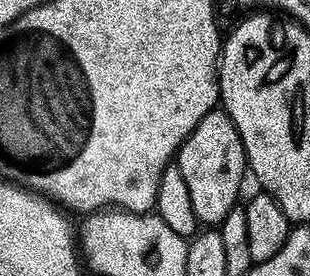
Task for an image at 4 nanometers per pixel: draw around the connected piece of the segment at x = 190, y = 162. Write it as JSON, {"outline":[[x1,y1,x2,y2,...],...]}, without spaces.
{"outline":[[209,111,207,117,195,125,195,129,181,143,175,156,175,166,183,173,183,181,187,181,198,224,221,224,231,208,238,206,237,194,241,191,245,175,247,179,243,141,226,111]]}

